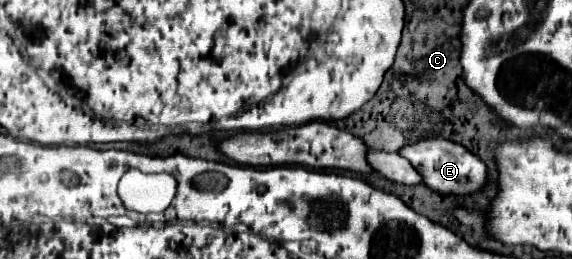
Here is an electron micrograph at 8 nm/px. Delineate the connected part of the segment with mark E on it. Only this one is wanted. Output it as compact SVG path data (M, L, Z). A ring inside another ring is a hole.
M422 139L416 143L404 145L398 151L398 155L408 159L412 163L412 167L416 167L416 171L420 173L424 183L428 187L432 187L432 191L442 193L442 195L474 193L474 191L482 189L482 185L486 183L486 165L476 155L472 155L468 149L464 149L462 145L448 141L448 139Z

